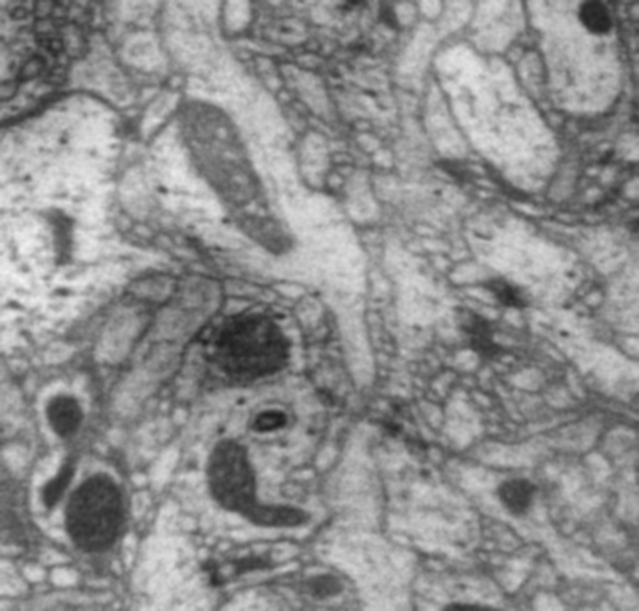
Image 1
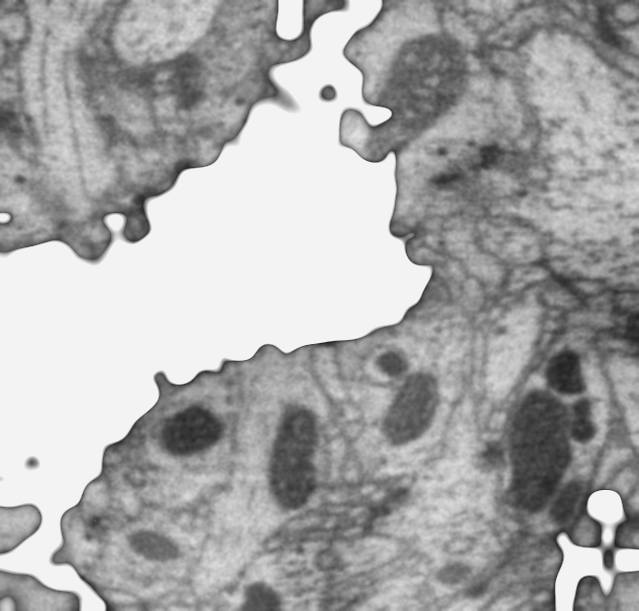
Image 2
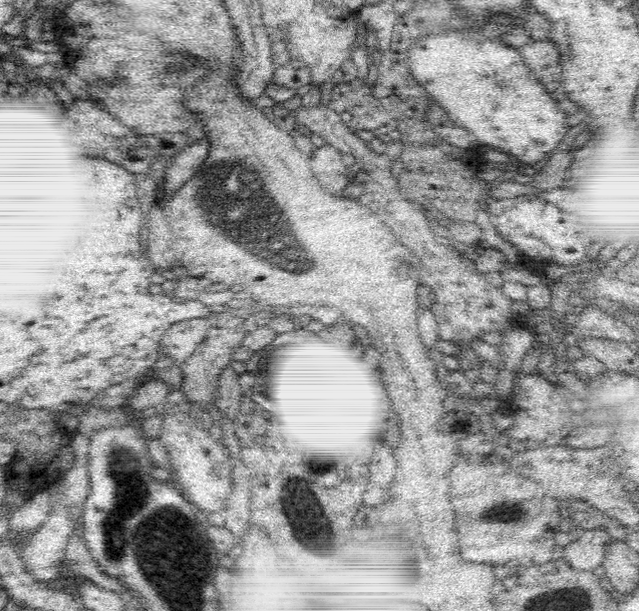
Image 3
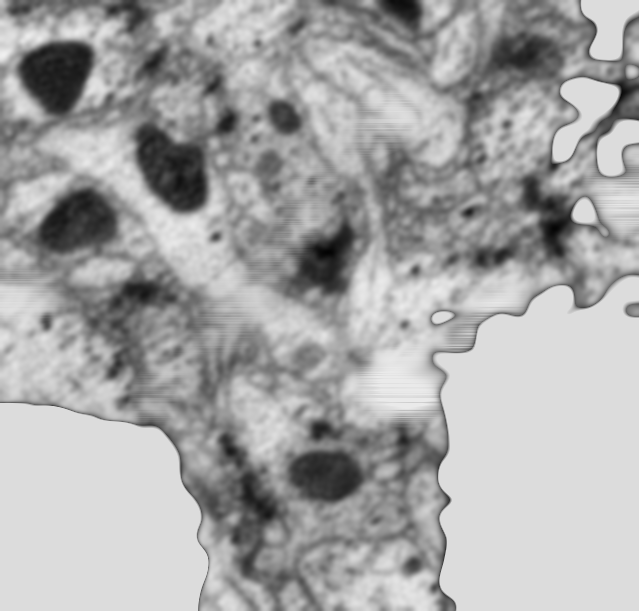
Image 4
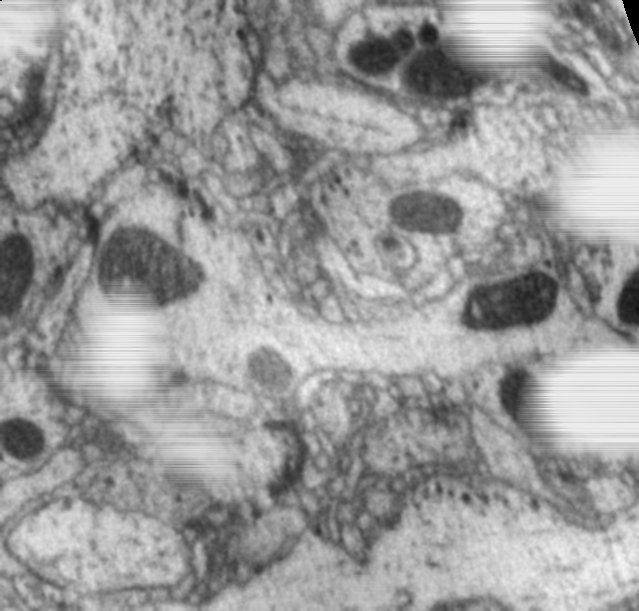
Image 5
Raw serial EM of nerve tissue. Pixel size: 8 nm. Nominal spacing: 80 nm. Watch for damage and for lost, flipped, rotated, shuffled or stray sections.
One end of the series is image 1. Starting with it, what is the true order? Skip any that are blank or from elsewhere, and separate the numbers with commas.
1, 3, 2, 5, 4

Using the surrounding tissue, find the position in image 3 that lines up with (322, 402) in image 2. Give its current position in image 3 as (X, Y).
(381, 509)

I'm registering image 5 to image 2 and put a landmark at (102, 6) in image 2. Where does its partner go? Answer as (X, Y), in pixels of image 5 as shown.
(143, 607)

